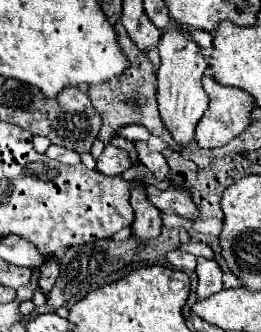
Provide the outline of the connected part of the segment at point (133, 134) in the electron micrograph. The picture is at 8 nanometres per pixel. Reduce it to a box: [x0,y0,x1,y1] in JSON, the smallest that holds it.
[118,124,150,140]

